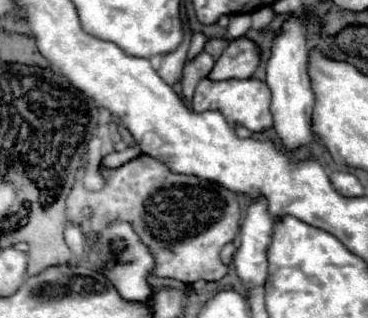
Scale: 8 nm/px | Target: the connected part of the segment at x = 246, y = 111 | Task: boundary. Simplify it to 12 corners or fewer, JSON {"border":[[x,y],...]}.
{"border":[[259,79],[195,87],[193,111],[219,111],[235,129],[273,127],[271,91]]}

